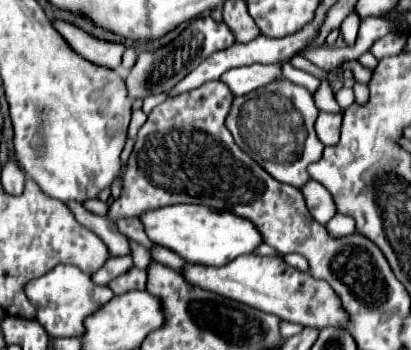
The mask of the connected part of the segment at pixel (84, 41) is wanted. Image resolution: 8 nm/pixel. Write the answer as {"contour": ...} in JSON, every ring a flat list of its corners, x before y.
{"contour":[[53,21,55,29,65,37,65,41,85,59,89,59,91,63,109,67,109,69,117,69,121,65,121,55,125,51,123,45,117,43,107,43,107,41,97,41,93,35,87,35,85,31,77,29,71,23,63,23,63,21]]}

